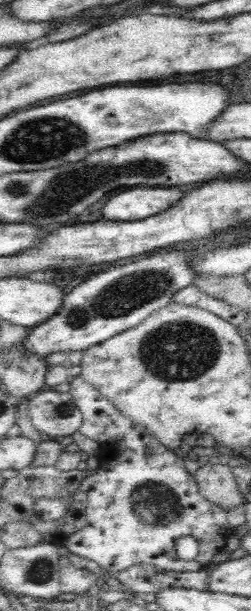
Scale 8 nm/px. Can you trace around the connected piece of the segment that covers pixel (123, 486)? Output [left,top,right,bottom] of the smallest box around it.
[62,375,233,573]

